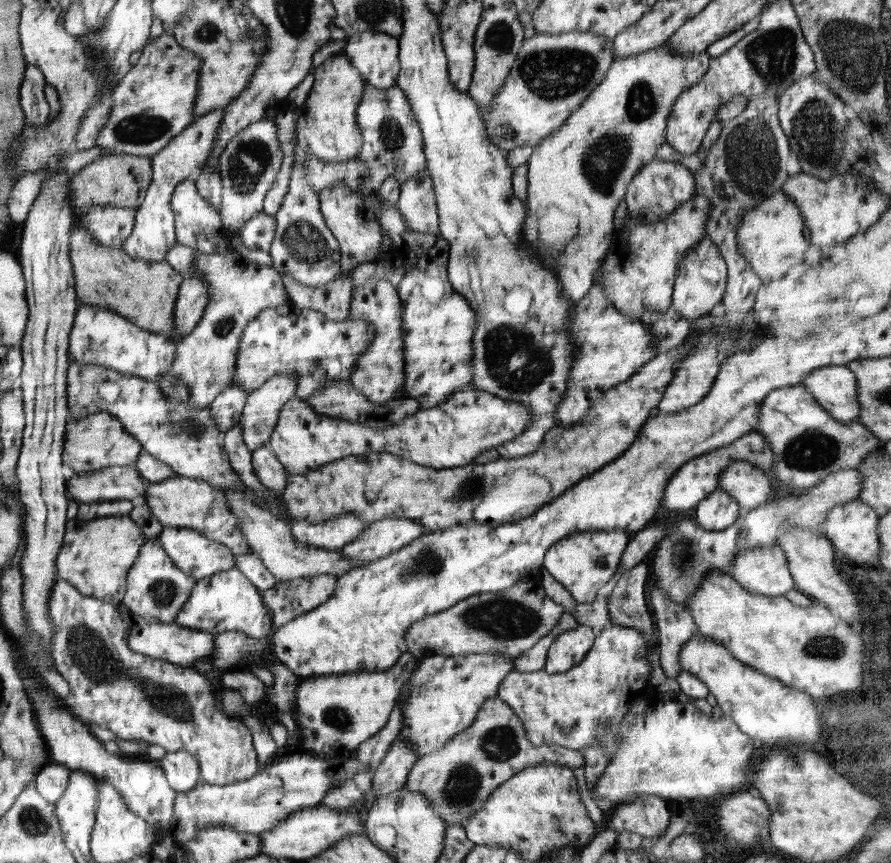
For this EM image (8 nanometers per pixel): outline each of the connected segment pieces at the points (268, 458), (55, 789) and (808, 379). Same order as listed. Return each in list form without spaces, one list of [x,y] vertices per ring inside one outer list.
[[[266,445],[250,452],[250,463],[258,481],[271,492],[279,493],[286,485],[288,473]]]
[[[45,763],[33,777],[37,792],[41,794],[44,800],[55,804],[66,791],[70,772],[62,765]]]
[[[846,365],[815,368],[798,385],[840,423],[855,422],[860,415],[855,377]]]

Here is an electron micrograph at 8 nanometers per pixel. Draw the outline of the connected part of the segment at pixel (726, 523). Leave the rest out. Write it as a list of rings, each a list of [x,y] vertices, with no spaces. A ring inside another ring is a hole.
[[[715,489],[696,504],[695,520],[707,532],[729,528],[737,518],[738,504],[724,490]]]

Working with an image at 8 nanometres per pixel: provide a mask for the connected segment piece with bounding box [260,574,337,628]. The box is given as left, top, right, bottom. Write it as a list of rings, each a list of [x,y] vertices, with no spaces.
[[[333,574],[303,576],[276,582],[271,588],[260,591],[270,610],[273,628],[323,604],[333,594],[336,579]]]

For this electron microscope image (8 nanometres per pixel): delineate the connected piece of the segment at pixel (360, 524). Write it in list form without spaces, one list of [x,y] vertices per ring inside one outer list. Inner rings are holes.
[[[349,512],[317,524],[299,521],[290,524],[291,536],[301,544],[337,551],[365,529],[366,523]]]

